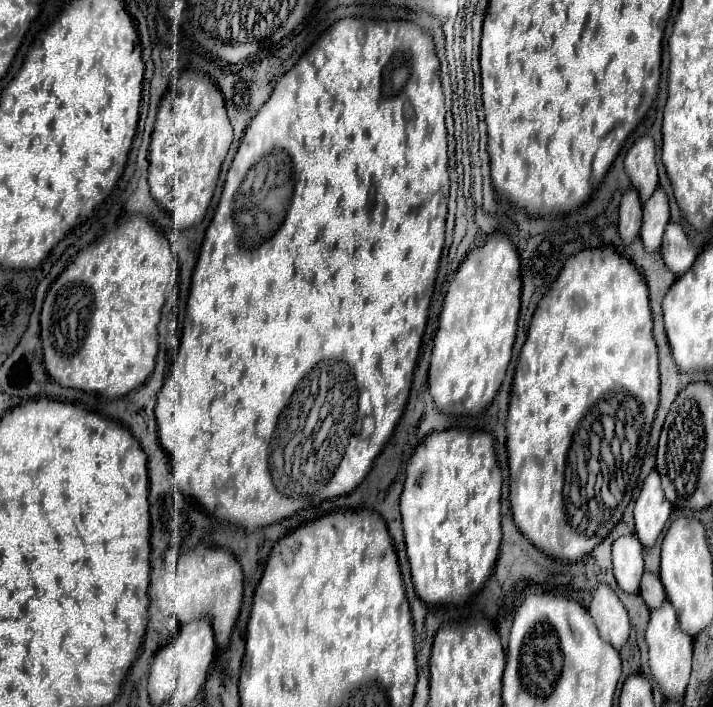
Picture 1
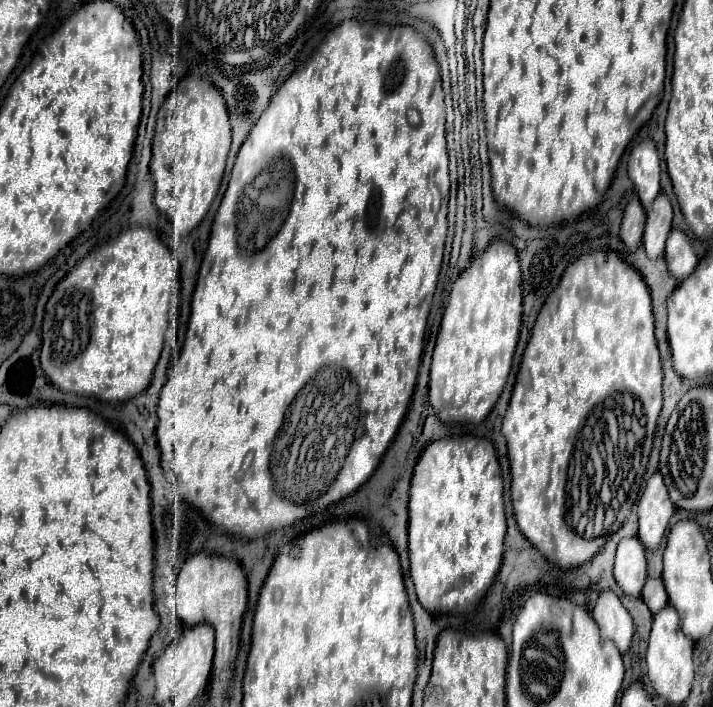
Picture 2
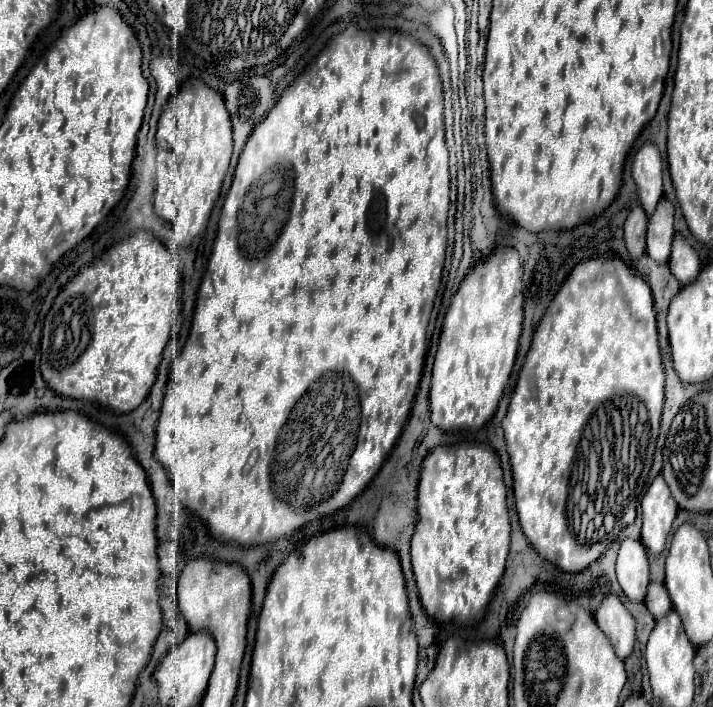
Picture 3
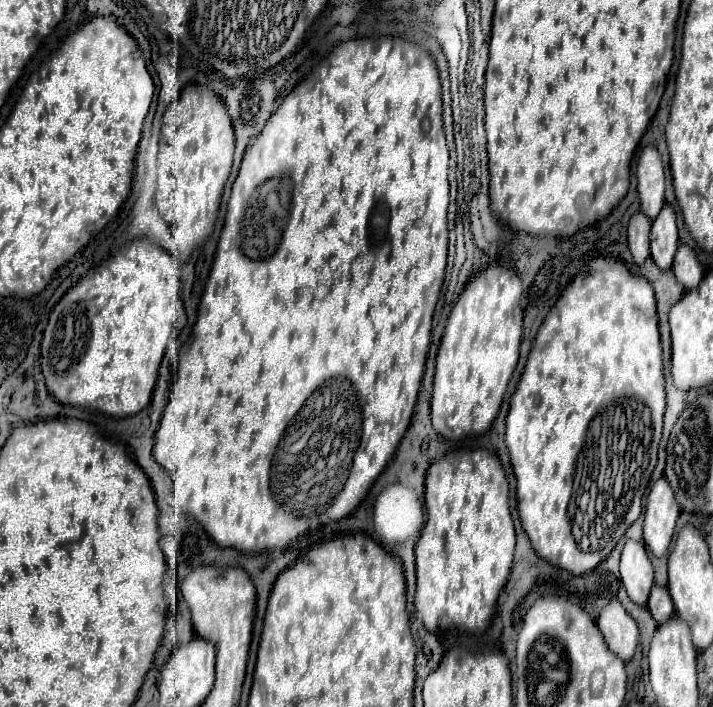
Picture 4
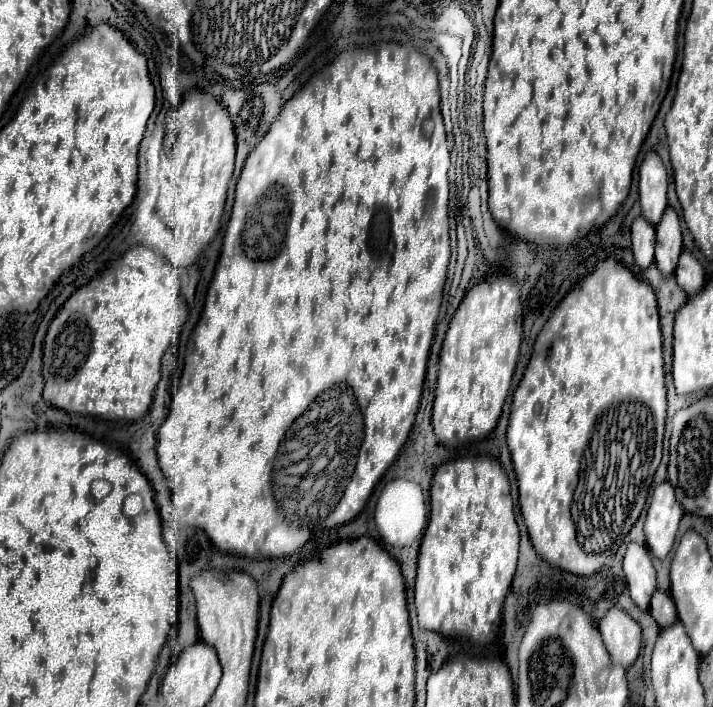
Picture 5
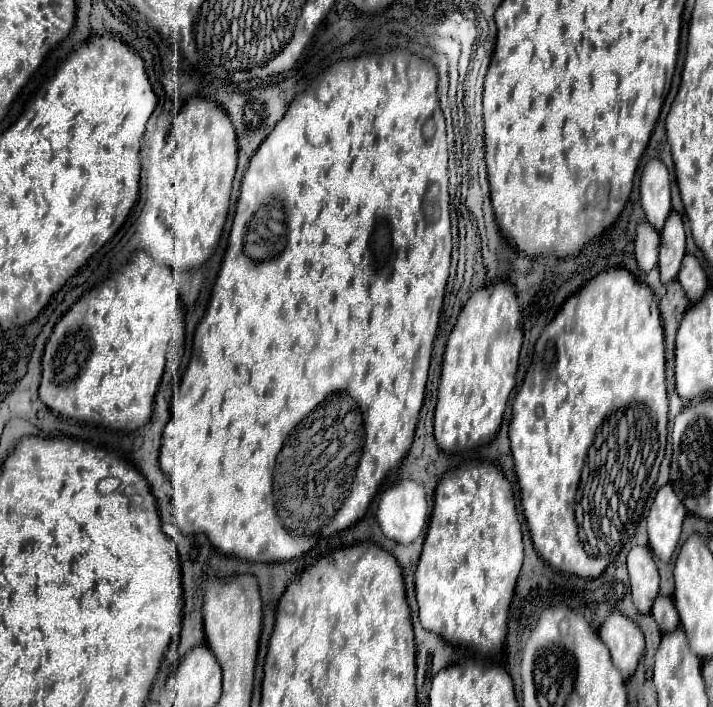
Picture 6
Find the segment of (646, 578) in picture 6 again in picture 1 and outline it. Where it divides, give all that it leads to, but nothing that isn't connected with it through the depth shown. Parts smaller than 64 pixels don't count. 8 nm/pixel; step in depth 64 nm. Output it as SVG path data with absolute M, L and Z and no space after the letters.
M634 534L620 536L612 544L612 564L614 564L614 578L620 590L636 594L640 588L640 574L644 572L644 562L640 540Z

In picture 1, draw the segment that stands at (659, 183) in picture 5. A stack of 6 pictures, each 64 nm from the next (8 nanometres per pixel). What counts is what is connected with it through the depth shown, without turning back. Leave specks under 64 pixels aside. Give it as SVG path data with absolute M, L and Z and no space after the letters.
M642 136L630 146L624 158L624 170L632 186L638 190L642 202L646 202L658 186L658 172L656 172L654 156L656 156L654 140L650 136Z

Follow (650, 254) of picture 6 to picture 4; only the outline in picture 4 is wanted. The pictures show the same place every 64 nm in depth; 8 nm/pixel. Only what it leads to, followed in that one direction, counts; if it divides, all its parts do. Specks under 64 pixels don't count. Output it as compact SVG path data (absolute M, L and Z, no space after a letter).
M636 212L628 222L628 248L636 264L644 264L644 260L650 256L650 226L652 220L642 212Z

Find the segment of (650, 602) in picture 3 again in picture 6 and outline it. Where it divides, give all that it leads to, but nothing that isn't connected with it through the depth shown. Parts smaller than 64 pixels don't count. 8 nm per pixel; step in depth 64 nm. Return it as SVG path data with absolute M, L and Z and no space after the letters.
M660 594L654 600L654 606L652 606L650 614L654 616L654 620L658 622L658 626L660 626L662 632L676 630L676 626L678 626L678 612L676 612L676 606L674 606L672 598Z

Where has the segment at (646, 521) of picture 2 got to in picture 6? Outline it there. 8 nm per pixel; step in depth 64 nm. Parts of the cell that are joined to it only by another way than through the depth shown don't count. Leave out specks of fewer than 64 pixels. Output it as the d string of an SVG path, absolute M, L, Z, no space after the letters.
M666 484L656 492L656 498L652 502L650 514L648 514L648 544L654 556L658 556L662 562L668 562L680 532L682 532L682 520L686 516L686 508L674 494L672 486Z

